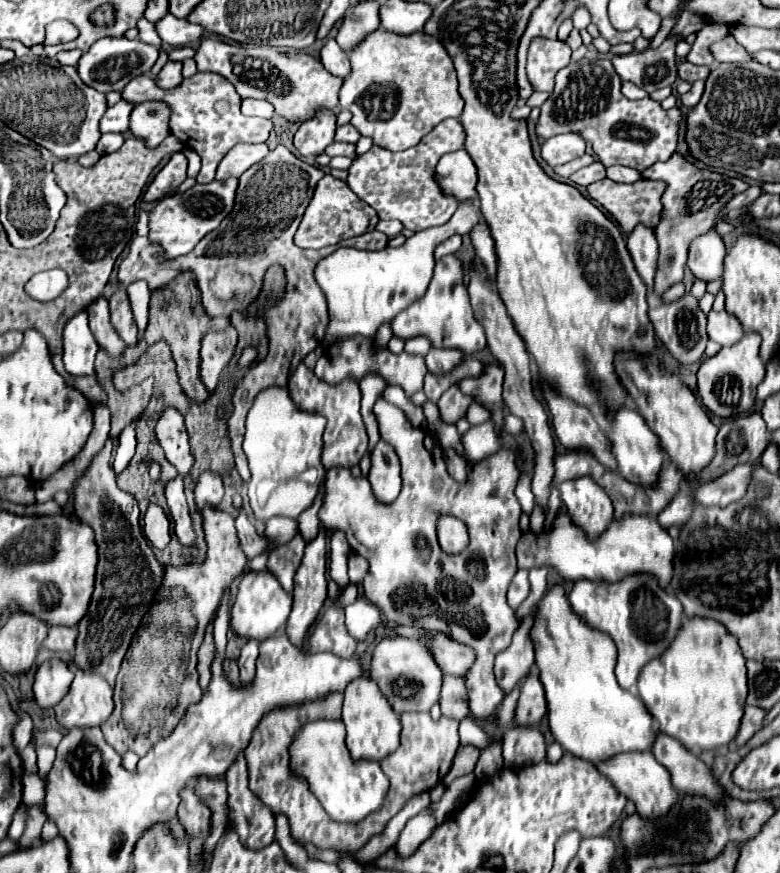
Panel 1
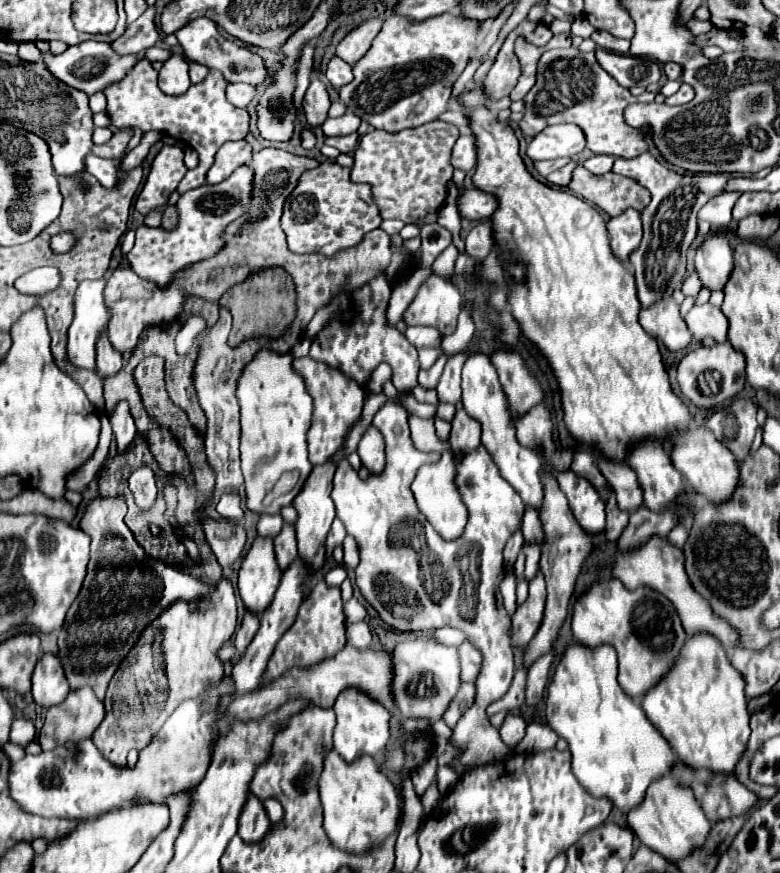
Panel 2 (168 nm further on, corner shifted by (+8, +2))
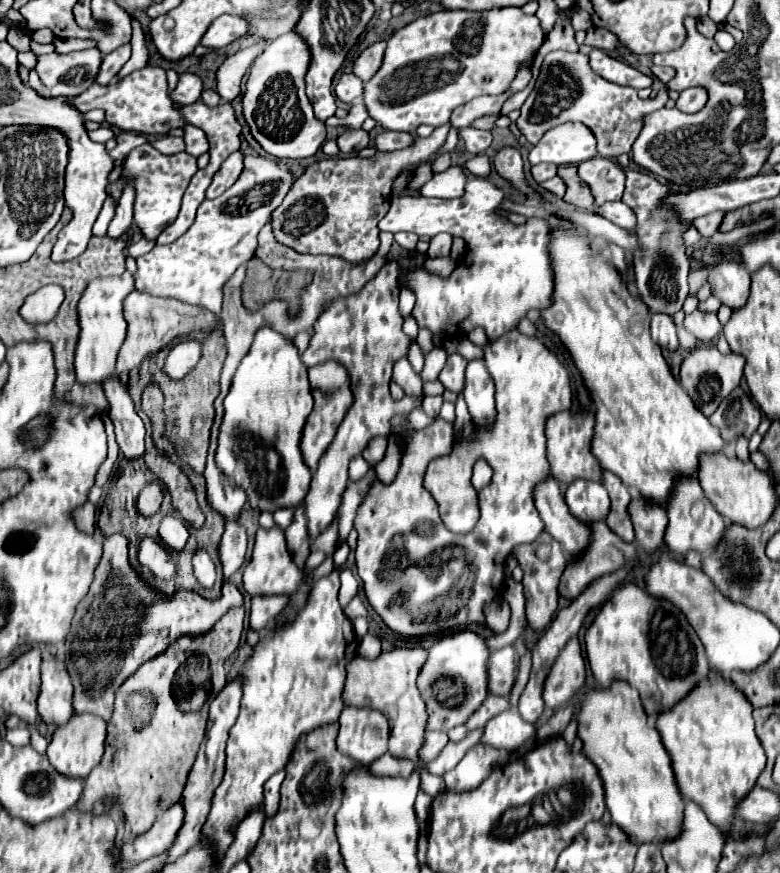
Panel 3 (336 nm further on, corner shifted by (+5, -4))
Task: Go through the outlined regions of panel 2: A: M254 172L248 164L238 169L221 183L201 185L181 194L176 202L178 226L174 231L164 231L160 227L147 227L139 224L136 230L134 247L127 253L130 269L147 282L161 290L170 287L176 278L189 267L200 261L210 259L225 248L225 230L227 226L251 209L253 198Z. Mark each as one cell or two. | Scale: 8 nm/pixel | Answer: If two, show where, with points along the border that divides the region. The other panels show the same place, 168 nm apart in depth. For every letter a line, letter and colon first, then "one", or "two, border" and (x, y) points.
A: one

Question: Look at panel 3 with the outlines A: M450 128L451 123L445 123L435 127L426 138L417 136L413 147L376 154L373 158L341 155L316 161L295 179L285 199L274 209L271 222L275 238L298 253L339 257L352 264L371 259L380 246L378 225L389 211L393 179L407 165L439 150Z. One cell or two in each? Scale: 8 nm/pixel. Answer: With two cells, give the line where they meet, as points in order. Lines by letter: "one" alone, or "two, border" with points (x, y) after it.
A: one

